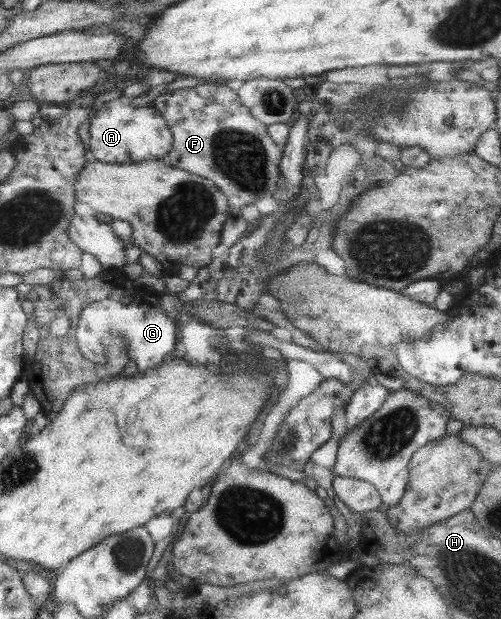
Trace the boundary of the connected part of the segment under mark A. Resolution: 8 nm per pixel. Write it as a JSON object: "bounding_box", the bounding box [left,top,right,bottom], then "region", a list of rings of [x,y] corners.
{"bounding_box":[89,97,174,164],"region":[[[131,97],[109,101],[99,110],[90,122],[90,137],[89,149],[94,158],[111,164],[165,159],[174,145],[172,128],[153,102],[147,107],[135,107]]]}

